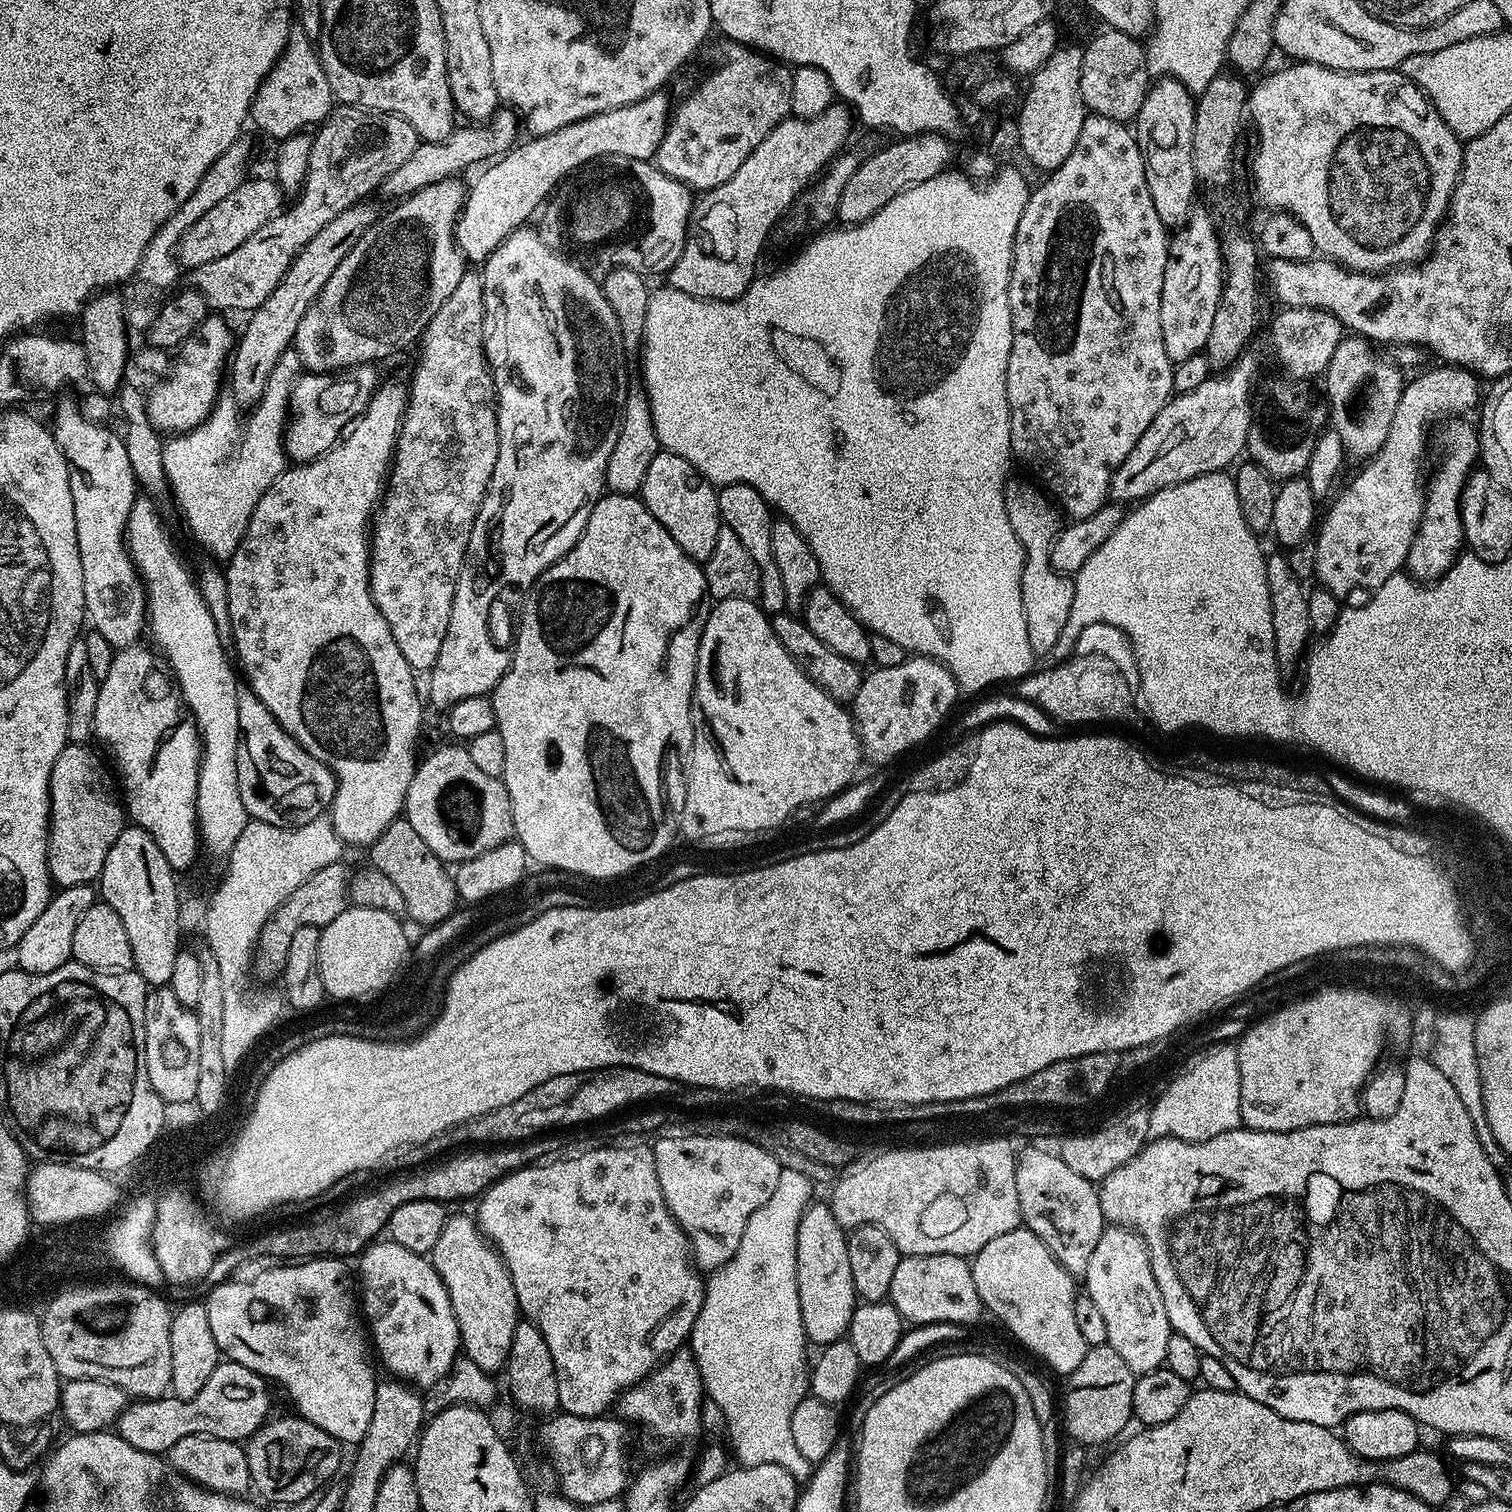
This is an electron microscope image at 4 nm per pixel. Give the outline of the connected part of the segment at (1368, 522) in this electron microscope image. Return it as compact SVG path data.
M1455 366L1436 367L1440 368L1432 368L1429 370L1429 372L1424 372L1421 374L1421 376L1414 377L1413 380L1411 377L1411 379L1405 383L1404 392L1400 396L1398 406L1394 410L1394 418L1390 422L1390 432L1386 434L1386 440L1382 442L1382 448L1376 452L1375 456L1373 456L1371 460L1367 461L1367 463L1361 467L1364 469L1362 469L1361 472L1349 482L1348 489L1346 489L1345 492L1342 493L1341 496L1329 506L1328 513L1326 513L1325 516L1323 513L1322 519L1319 521L1318 531L1314 536L1314 543L1316 546L1316 570L1314 576L1315 579L1320 579L1317 581L1319 581L1323 587L1329 588L1330 591L1335 594L1335 596L1347 598L1351 592L1356 592L1359 590L1359 588L1368 588L1367 590L1378 589L1382 586L1382 582L1386 582L1386 578L1390 578L1392 575L1394 575L1394 573L1401 571L1401 569L1405 567L1408 559L1408 550L1412 545L1413 537L1416 536L1416 529L1420 527L1420 519L1424 513L1424 494L1426 488L1422 483L1422 480L1420 484L1420 463L1422 463L1424 460L1424 447L1426 447L1427 444L1430 444L1430 432L1428 436L1428 423L1430 423L1431 420L1440 420L1439 422L1444 422L1449 418L1463 417L1465 414L1468 414L1468 411L1470 411L1475 404L1477 407L1478 401L1481 399L1481 381L1478 379L1475 372L1466 368L1458 368Z

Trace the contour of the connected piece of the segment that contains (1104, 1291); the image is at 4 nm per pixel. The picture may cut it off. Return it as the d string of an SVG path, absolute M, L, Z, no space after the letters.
M1105 1227L1094 1254L1090 1254L1090 1266L1082 1277L1086 1295L1102 1309L1106 1322L1108 1345L1122 1357L1122 1362L1137 1374L1153 1372L1166 1358L1166 1342L1173 1331L1166 1318L1166 1306L1162 1302L1162 1290L1154 1282L1154 1270L1150 1266L1144 1241L1131 1228Z

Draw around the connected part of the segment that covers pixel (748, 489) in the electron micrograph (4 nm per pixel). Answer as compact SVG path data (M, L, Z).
M726 484L717 491L718 510L723 527L734 530L738 534L738 542L750 550L750 558L760 571L760 594L758 603L765 612L775 614L785 611L786 590L782 587L782 574L778 574L778 566L774 566L774 550L772 549L772 522L774 519L773 509L768 507L768 503L754 490L754 486L745 484Z

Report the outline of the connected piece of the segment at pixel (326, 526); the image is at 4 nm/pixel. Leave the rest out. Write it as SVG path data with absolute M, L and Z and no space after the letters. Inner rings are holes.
M384 384L373 394L368 409L359 413L358 419L347 429L343 439L333 444L329 452L323 452L317 460L285 467L284 473L270 485L266 494L262 494L262 498L254 506L252 517L245 523L244 536L236 545L234 554L227 557L228 568L226 567L224 572L226 590L229 592L229 621L232 624L230 644L231 647L232 644L236 647L236 656L240 659L239 671L242 676L244 671L244 676L248 679L247 687L261 700L263 706L266 706L285 731L336 776L337 790L330 807L330 819L345 845L371 846L382 834L382 830L390 826L390 822L401 819L404 799L410 790L410 782L414 778L418 763L416 739L419 738L420 727L424 724L424 708L420 705L419 694L416 693L417 677L406 658L402 658L402 650L398 650L398 642L394 642L394 634L390 634L390 626L386 626L386 618L382 618L368 585L370 517L382 499L396 451L396 438L400 435L400 423L404 421L404 412L407 409L408 388L400 384Z

